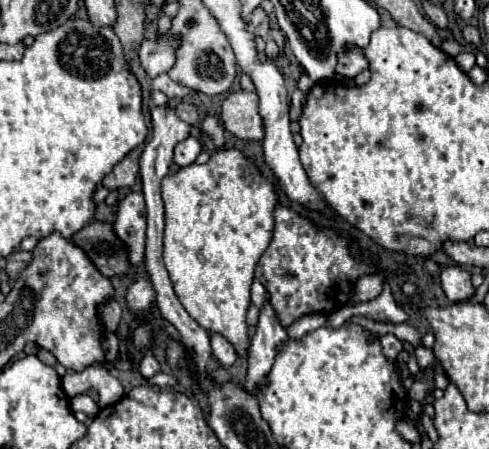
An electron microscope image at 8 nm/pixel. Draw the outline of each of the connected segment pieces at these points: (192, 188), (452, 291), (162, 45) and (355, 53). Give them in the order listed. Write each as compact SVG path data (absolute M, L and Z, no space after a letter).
M219 148L215 154L211 154L209 162L205 164L189 164L185 168L179 168L175 172L169 172L165 178L163 178L163 184L161 184L161 196L163 196L163 204L165 204L165 236L163 236L163 260L165 260L165 266L169 270L169 278L173 282L173 288L175 288L175 294L179 296L181 304L185 306L185 310L189 312L189 316L199 324L203 326L207 332L217 332L221 336L225 336L237 356L245 356L249 354L249 346L251 346L251 340L249 340L249 326L247 326L247 310L249 310L249 304L251 304L251 282L253 282L253 274L255 274L255 266L261 258L261 254L265 252L265 246L269 246L271 238L273 238L273 210L277 206L277 190L275 190L275 184L261 172L261 168L253 162L253 158L245 156L239 148Z
M447 266L441 270L441 286L451 302L465 302L473 296L471 274L463 266Z
M163 38L159 42L151 42L151 40L141 42L139 60L149 78L155 78L157 74L167 72L173 66L173 62L175 62L173 50L175 48L177 48L177 42L171 38Z
M347 50L345 54L341 54L339 64L337 64L337 74L345 76L345 78L355 78L361 70L365 70L369 66L369 62L363 56L363 50Z

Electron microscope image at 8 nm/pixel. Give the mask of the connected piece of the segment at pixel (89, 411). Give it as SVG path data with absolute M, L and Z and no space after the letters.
M77 394L77 396L71 398L71 410L73 410L73 412L81 410L81 412L85 412L87 416L95 416L99 408L97 408L97 404L95 404L87 394Z

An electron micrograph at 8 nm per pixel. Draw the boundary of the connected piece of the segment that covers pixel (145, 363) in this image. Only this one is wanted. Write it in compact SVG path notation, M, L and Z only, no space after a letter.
M147 352L147 354L143 356L141 364L139 364L139 372L141 372L145 378L151 378L151 376L155 376L159 370L161 370L161 366L159 366L157 358L155 358L151 352Z

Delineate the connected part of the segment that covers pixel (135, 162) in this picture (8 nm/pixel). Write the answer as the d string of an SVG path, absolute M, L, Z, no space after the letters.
M127 154L127 156L103 178L103 186L105 186L105 188L111 188L111 190L133 186L137 174L139 174L139 154Z

